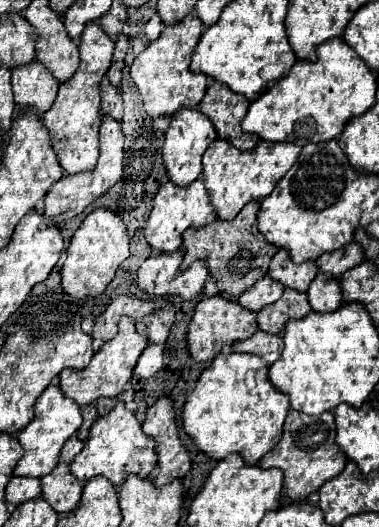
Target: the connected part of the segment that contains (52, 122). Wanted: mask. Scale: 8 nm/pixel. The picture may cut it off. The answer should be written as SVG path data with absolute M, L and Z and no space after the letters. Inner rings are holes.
M97 22L87 24L85 32L81 34L81 44L79 44L81 64L79 64L77 72L73 74L73 78L69 78L67 82L61 82L57 100L43 114L45 128L51 132L53 150L57 154L57 158L59 158L61 168L67 174L93 170L95 164L97 164L97 158L99 158L97 142L99 142L99 126L101 126L99 82L101 82L101 78L107 74L107 70L111 66L113 48L115 48L113 38Z

